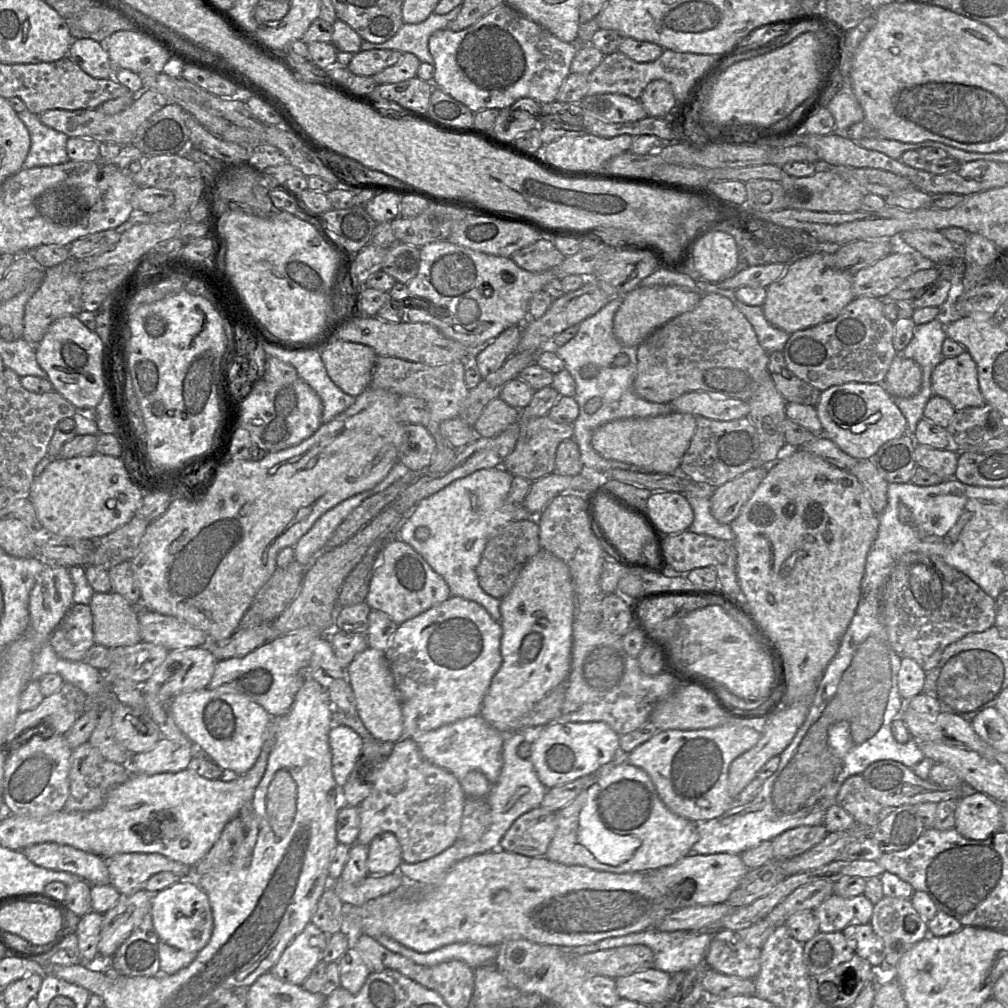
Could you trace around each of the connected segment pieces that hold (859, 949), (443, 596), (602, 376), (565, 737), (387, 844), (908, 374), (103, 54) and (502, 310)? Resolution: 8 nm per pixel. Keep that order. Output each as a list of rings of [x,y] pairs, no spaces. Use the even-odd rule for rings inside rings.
[[[869,923],[847,926],[842,934],[854,953],[866,960],[874,970],[885,967],[883,942]]]
[[[392,538],[379,554],[365,603],[371,610],[386,613],[400,625],[442,603],[450,596],[451,592],[446,581],[429,566],[424,558],[410,545]]]
[[[612,297],[596,314],[578,325],[577,334],[564,345],[555,349],[555,353],[565,364],[576,384],[574,399],[579,406],[579,415],[573,422],[573,439],[580,451],[580,459],[590,471],[604,473],[610,469],[639,471],[631,464],[601,457],[592,447],[593,432],[601,425],[625,418],[645,418],[668,414],[673,411],[671,403],[655,403],[643,399],[634,391],[633,383],[637,372],[637,347],[625,346],[613,334],[613,319],[623,297]],[[620,353],[629,357],[626,366],[614,365],[614,359]]]
[[[553,722],[545,726],[539,738],[532,743],[530,761],[537,773],[539,781],[547,789],[573,782],[582,777],[593,774],[601,767],[611,766],[616,755],[619,754],[620,735],[605,722]]]
[[[393,833],[379,834],[368,846],[367,876],[382,877],[398,872],[402,862],[401,847]]]
[[[896,355],[885,375],[883,386],[892,397],[908,398],[918,393],[922,369],[912,359]]]
[[[74,39],[66,56],[93,78],[114,77],[114,65],[109,59],[104,44],[93,39]]]
[[[439,241],[420,247],[420,263],[417,275],[407,283],[408,297],[404,303],[404,321],[428,323],[445,337],[453,339],[470,350],[478,350],[492,342],[504,330],[525,323],[528,319],[528,305],[537,291],[554,278],[560,278],[557,269],[539,273],[523,270],[508,257],[494,256],[449,241]],[[504,274],[513,276],[512,282],[503,279]]]

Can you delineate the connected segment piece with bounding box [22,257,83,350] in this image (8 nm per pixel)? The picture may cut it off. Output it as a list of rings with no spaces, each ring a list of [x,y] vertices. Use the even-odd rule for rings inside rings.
[[[68,258],[67,260],[65,260],[64,262],[51,267],[51,268],[47,268],[46,269],[46,275],[41,283],[41,285],[39,286],[39,288],[36,290],[36,292],[32,295],[32,297],[28,300],[28,302],[25,305],[25,309],[24,309],[24,319],[23,319],[23,323],[24,323],[24,328],[23,328],[23,334],[22,334],[22,338],[27,342],[27,344],[33,348],[34,350],[37,349],[44,333],[46,332],[47,328],[50,326],[50,324],[52,322],[54,322],[56,319],[64,317],[64,316],[76,316],[78,315],[81,311],[83,311],[82,309],[82,289],[81,289],[81,279],[83,274],[74,274],[74,273],[70,273],[70,269],[71,266],[74,265],[74,263],[76,262],[76,260],[81,260],[81,259],[75,259],[75,258]]]

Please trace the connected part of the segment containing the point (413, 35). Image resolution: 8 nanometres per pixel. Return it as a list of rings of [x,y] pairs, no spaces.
[[[457,6],[444,15],[432,12],[423,22],[418,24],[403,23],[398,32],[386,42],[371,43],[362,40],[360,51],[372,49],[398,50],[402,53],[412,53],[421,62],[434,65],[428,49],[428,40],[435,31],[447,29],[449,23],[457,17],[460,10],[461,6]]]

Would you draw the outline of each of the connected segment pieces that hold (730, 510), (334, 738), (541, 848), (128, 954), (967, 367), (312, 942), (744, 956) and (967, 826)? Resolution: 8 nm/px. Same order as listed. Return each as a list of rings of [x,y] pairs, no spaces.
[[[770,465],[752,468],[713,489],[710,502],[711,514],[722,524],[734,520],[743,505],[768,473]]]
[[[334,725],[329,731],[329,746],[332,755],[332,774],[339,795],[360,755],[363,739],[345,725]]]
[[[537,807],[518,818],[500,842],[501,851],[544,857],[557,828],[556,812]]]
[[[148,913],[117,949],[108,964],[124,976],[157,976],[160,974],[159,941],[151,914]]]
[[[964,351],[957,356],[943,357],[931,374],[933,393],[947,399],[955,410],[985,404],[981,393],[977,366]]]
[[[309,922],[289,943],[269,971],[277,978],[302,985],[313,968],[323,960],[329,935]]]
[[[737,931],[712,935],[703,965],[726,976],[754,979],[760,971],[761,949],[749,947]]]
[[[970,791],[958,800],[955,827],[971,840],[985,840],[1003,829],[1001,805],[984,793]]]

